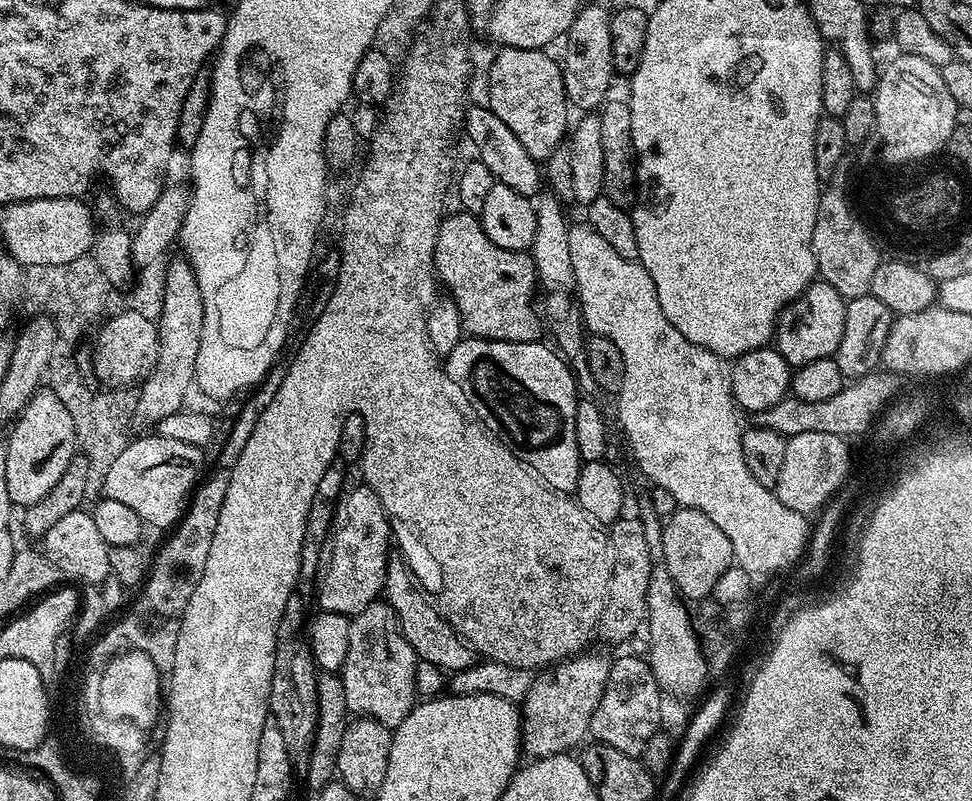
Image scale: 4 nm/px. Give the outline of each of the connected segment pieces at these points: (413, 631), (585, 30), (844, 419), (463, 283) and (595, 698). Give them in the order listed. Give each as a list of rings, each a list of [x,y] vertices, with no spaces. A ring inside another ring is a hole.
[[[389,559],[382,596],[392,607],[392,613],[396,615],[400,633],[406,638],[406,642],[410,642],[419,659],[434,662],[434,666],[444,669],[448,674],[466,670],[474,663],[472,645],[448,623],[441,609],[417,587],[403,559]]]
[[[585,3],[574,18],[566,34],[564,60],[560,73],[564,79],[564,93],[573,109],[581,108],[584,114],[592,114],[609,99],[614,79],[614,58],[610,58],[610,22],[612,12],[604,4]]]
[[[877,370],[861,380],[845,383],[842,391],[826,402],[802,402],[796,396],[789,395],[765,412],[755,413],[754,420],[757,425],[774,430],[785,438],[811,432],[853,438],[862,435],[864,431],[867,433],[876,423],[877,417],[896,400],[901,391],[900,380],[901,377],[895,372]]]
[[[458,210],[457,218],[448,220],[444,224],[443,232],[440,232],[437,260],[446,281],[446,289],[458,306],[465,333],[469,337],[527,344],[535,344],[541,339],[540,320],[536,317],[535,306],[532,305],[534,290],[538,288],[537,272],[535,262],[528,252],[502,250],[502,246],[494,246],[494,242],[486,238],[479,219],[471,212]]]
[[[580,654],[567,662],[560,662],[551,669],[552,676],[544,676],[533,683],[528,696],[522,701],[522,723],[520,726],[520,742],[529,757],[559,756],[572,750],[583,736],[589,735],[594,718],[594,710],[598,710],[598,702],[606,690],[606,678],[612,669],[612,660],[604,656],[588,656]]]

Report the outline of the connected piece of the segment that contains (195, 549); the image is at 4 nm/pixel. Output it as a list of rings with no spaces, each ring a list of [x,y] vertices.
[[[216,470],[216,473],[206,480],[193,491],[184,515],[180,517],[179,524],[171,529],[172,537],[161,546],[160,553],[152,564],[152,573],[144,584],[147,611],[157,614],[158,617],[175,617],[183,612],[190,594],[194,594],[194,586],[202,578],[206,554],[210,550],[210,538],[214,538],[214,526],[222,510],[222,498],[226,498],[230,471]]]

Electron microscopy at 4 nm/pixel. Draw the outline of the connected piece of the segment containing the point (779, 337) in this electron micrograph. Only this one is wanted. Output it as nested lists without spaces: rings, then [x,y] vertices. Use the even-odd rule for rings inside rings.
[[[815,279],[811,284],[808,285],[808,289],[804,291],[797,300],[792,301],[783,312],[780,313],[780,319],[776,322],[776,331],[774,333],[774,347],[776,351],[782,354],[782,358],[786,358],[786,362],[793,369],[801,368],[806,366],[810,362],[818,362],[819,360],[826,360],[835,357],[836,351],[838,350],[838,342],[842,342],[842,330],[846,326],[846,301],[842,294],[838,294],[838,290],[834,290],[834,286],[830,286],[825,280]]]

